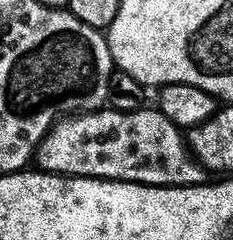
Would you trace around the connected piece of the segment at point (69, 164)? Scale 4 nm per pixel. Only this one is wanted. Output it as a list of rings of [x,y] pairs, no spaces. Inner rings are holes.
[[[111,107],[95,113],[65,115],[53,125],[36,148],[35,164],[43,172],[59,173],[66,177],[98,177],[106,181],[137,181],[143,185],[203,185],[206,170],[189,149],[185,134],[158,107],[118,110]]]

